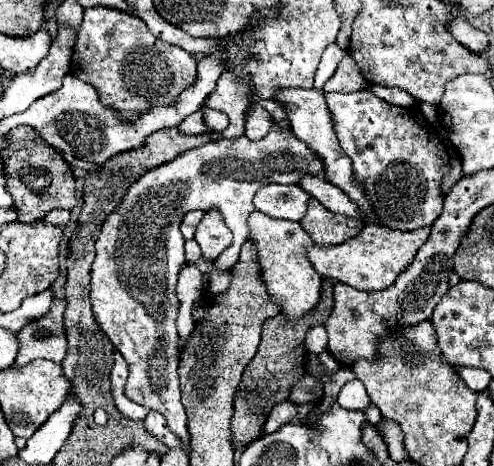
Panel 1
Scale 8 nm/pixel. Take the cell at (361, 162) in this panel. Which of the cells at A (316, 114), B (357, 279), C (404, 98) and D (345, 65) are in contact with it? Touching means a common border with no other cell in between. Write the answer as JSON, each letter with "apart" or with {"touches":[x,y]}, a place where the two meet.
{"A":{"touches":[349,158]},"B":{"touches":[399,229]},"C":{"touches":[391,103]},"D":{"touches":[345,92]}}

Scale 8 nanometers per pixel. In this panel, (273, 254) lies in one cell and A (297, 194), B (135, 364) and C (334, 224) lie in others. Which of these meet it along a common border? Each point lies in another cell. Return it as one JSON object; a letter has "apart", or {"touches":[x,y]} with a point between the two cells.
{"A":{"touches":[276,218]},"B":{"touches":[248,224]},"C":{"touches":[306,232]}}

